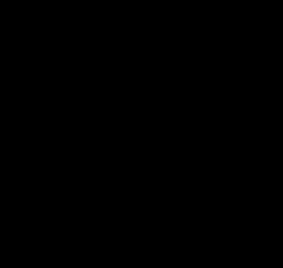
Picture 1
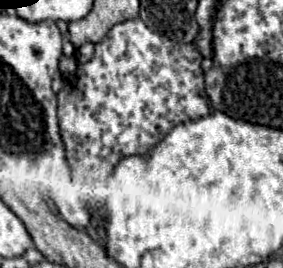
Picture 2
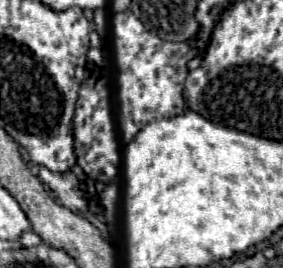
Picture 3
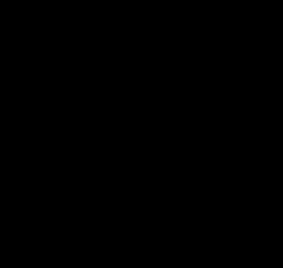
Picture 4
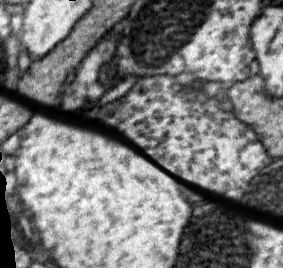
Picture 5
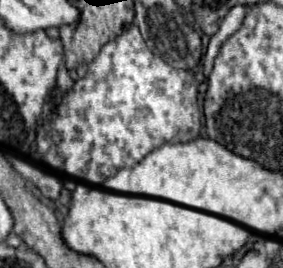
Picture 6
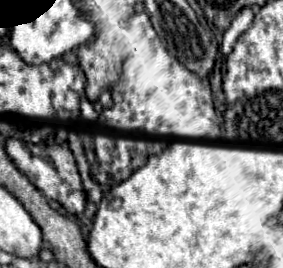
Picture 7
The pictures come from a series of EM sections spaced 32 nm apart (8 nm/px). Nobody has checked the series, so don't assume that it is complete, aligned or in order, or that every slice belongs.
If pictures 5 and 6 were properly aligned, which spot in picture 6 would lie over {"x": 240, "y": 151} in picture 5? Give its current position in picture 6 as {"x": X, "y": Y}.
{"x": 124, "y": 59}

